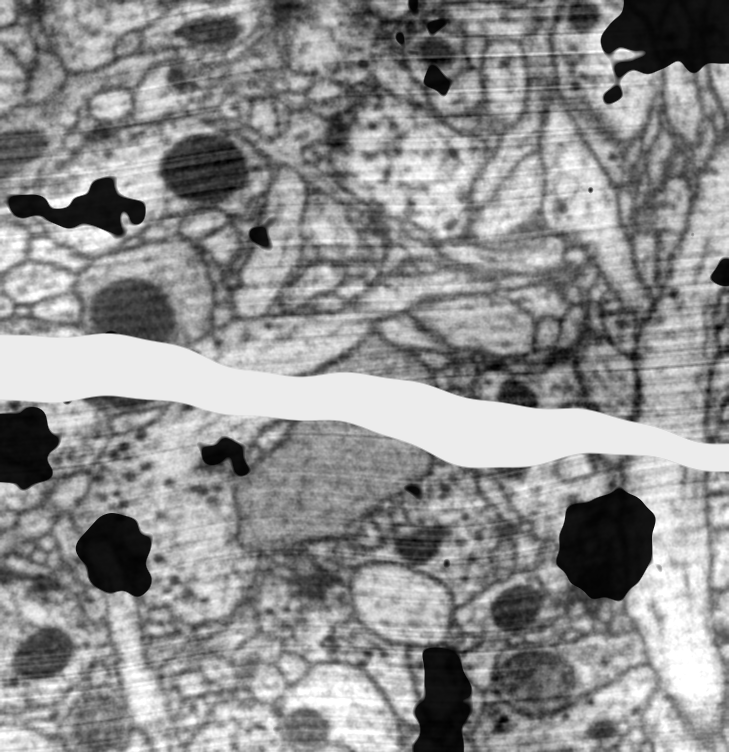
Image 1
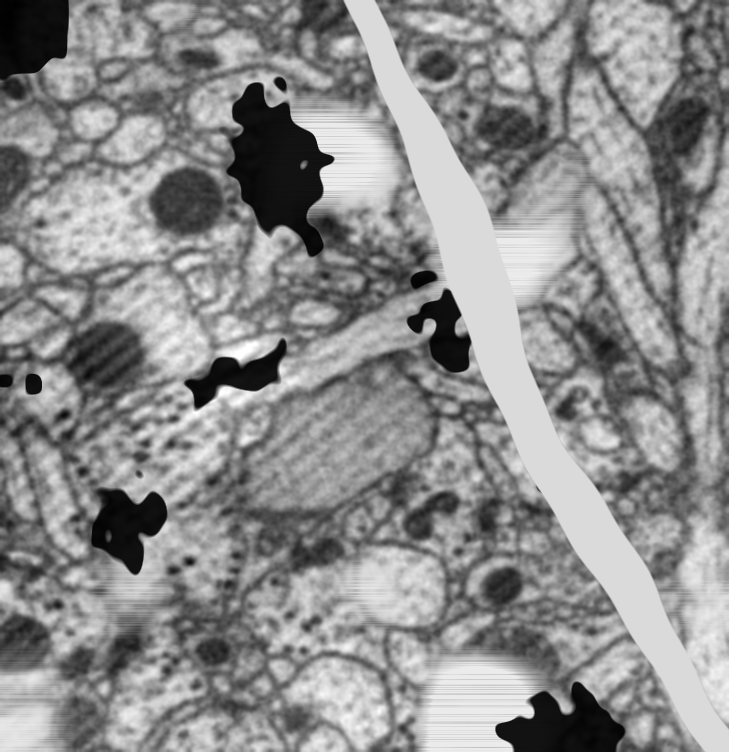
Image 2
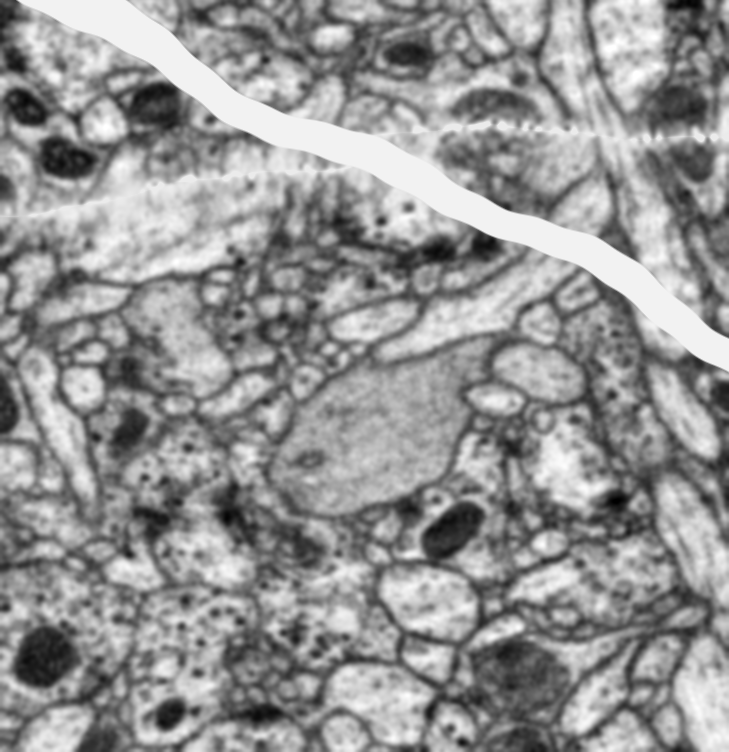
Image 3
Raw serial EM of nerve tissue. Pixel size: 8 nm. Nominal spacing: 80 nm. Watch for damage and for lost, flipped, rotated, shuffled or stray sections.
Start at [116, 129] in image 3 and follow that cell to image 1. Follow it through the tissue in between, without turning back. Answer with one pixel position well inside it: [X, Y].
[110, 105]

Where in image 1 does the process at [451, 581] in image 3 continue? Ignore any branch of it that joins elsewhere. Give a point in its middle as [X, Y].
[399, 604]

